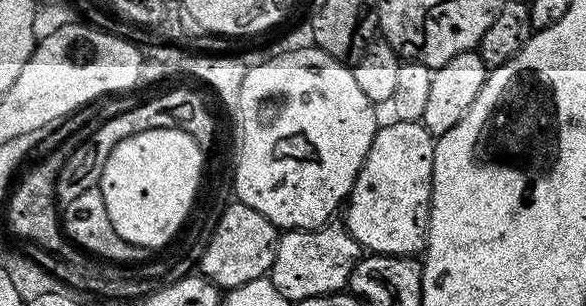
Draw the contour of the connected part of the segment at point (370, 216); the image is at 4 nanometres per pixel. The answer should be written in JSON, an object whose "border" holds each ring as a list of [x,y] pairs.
{"border":[[[389,120],[378,129],[344,207],[343,225],[362,251],[406,256],[424,251],[433,191],[434,141],[434,135],[420,122]]]}

